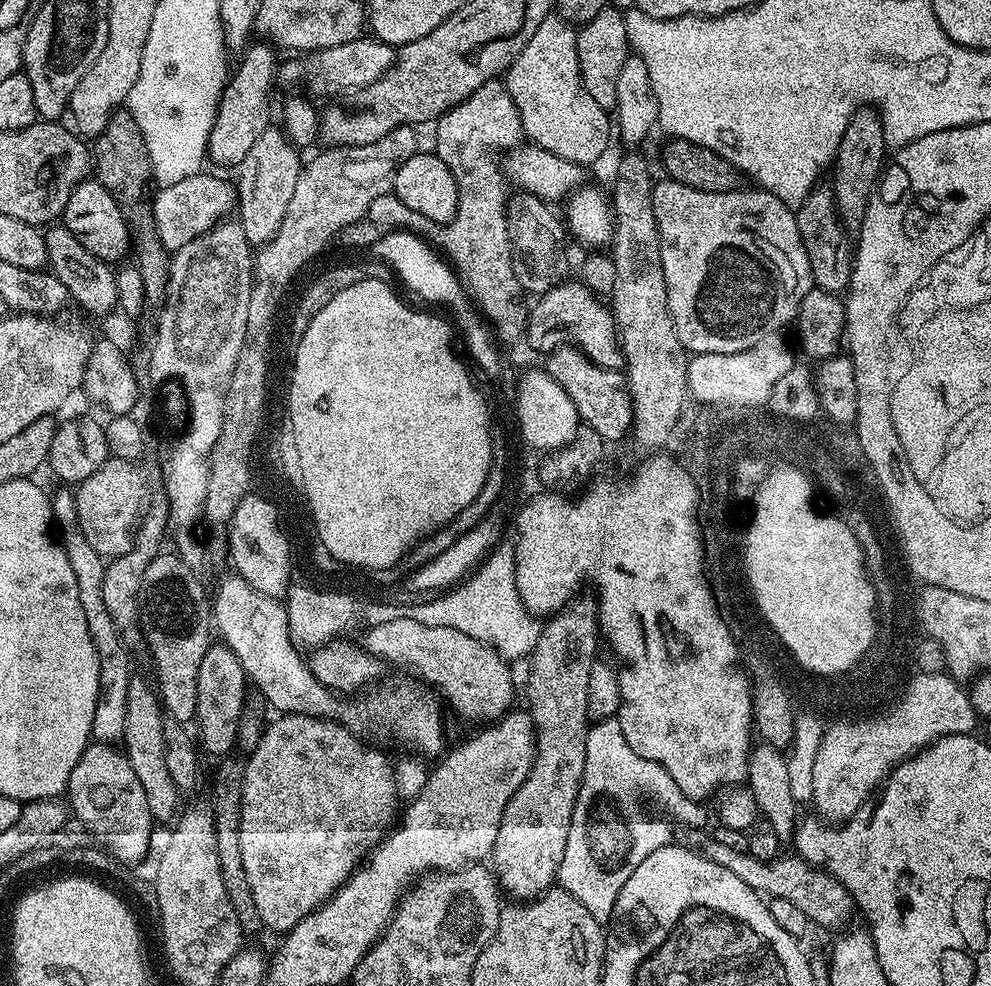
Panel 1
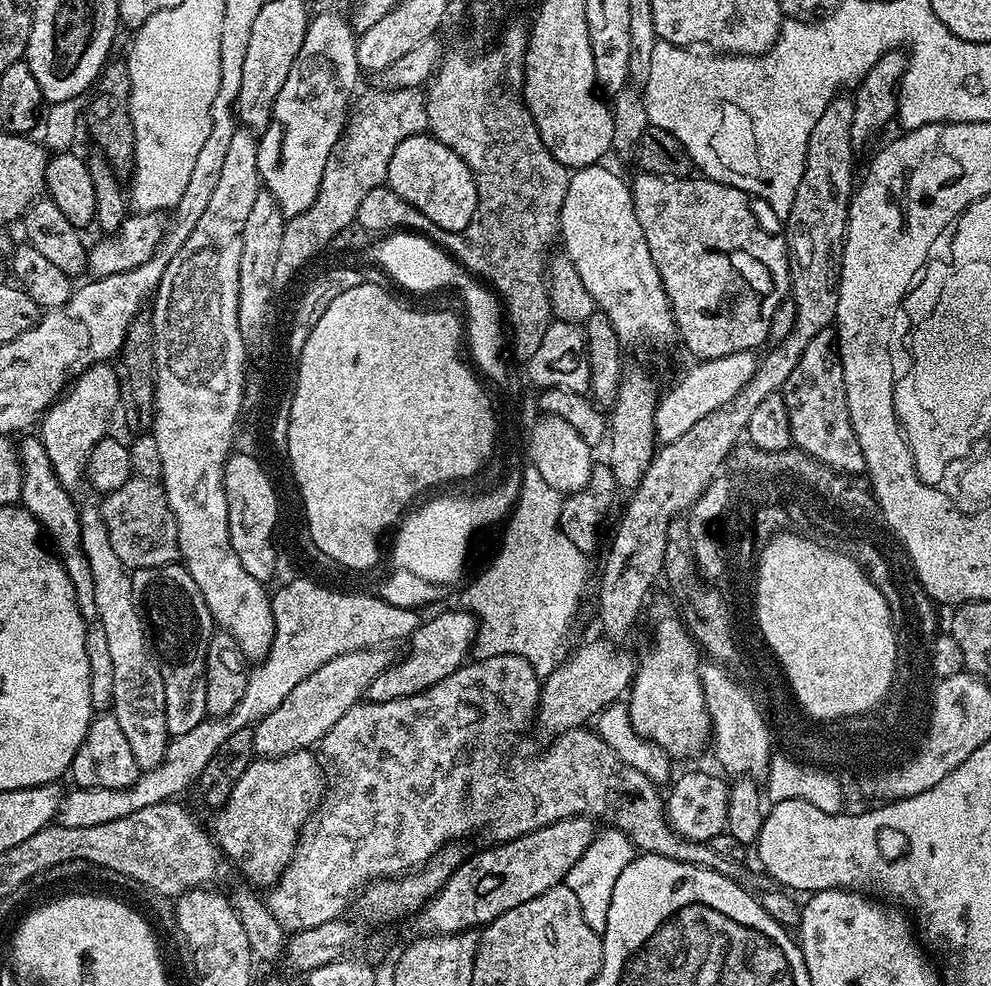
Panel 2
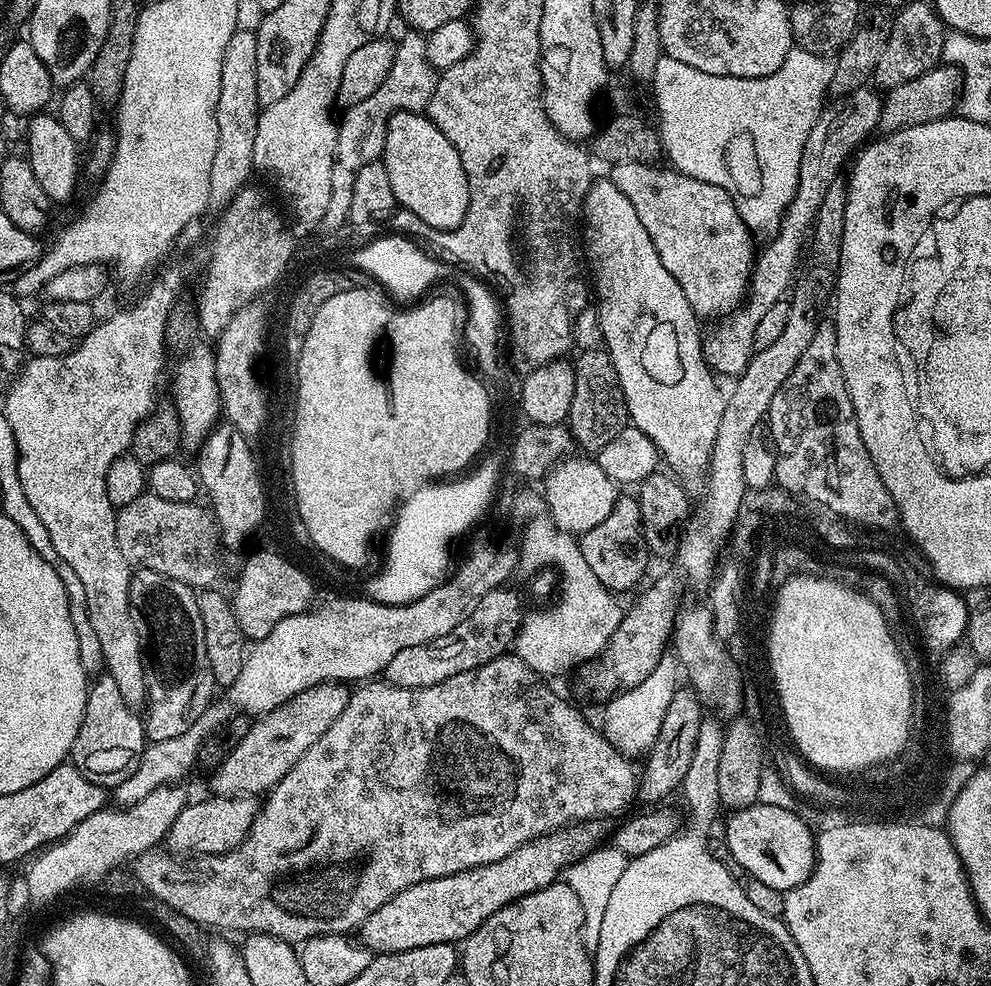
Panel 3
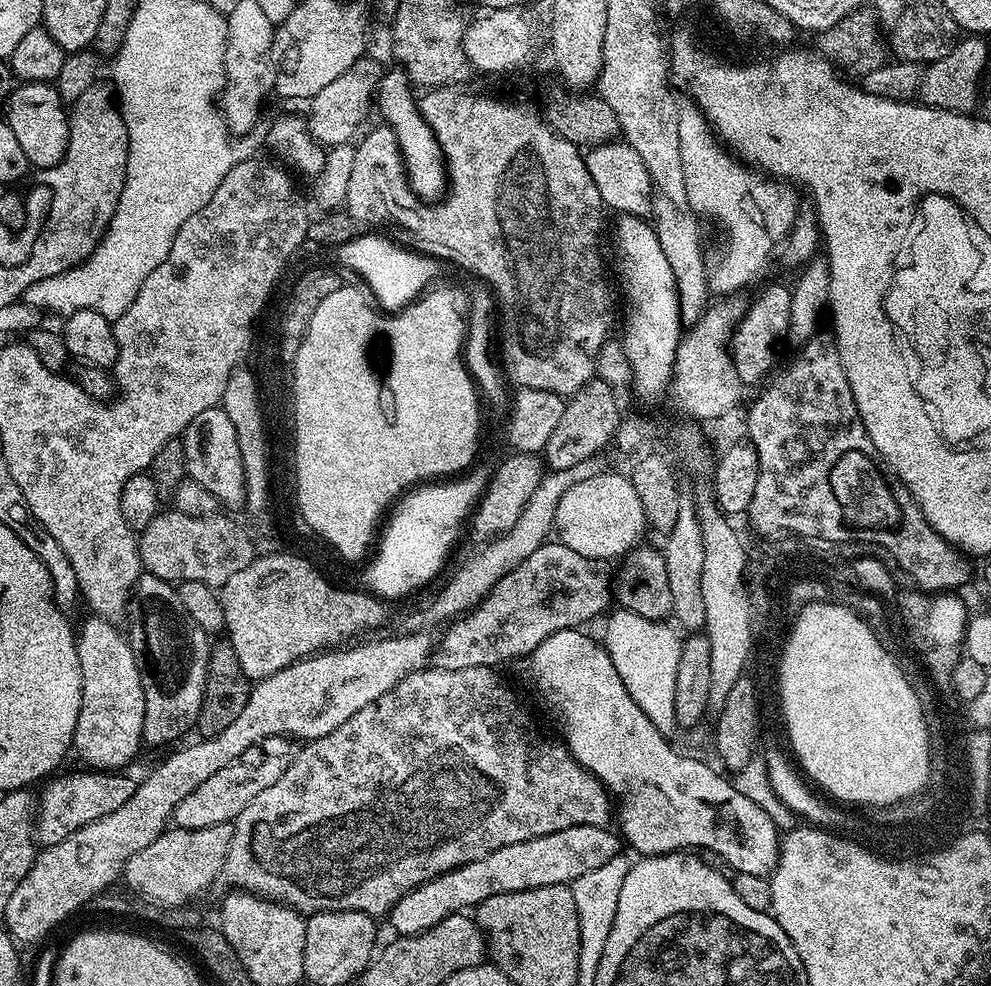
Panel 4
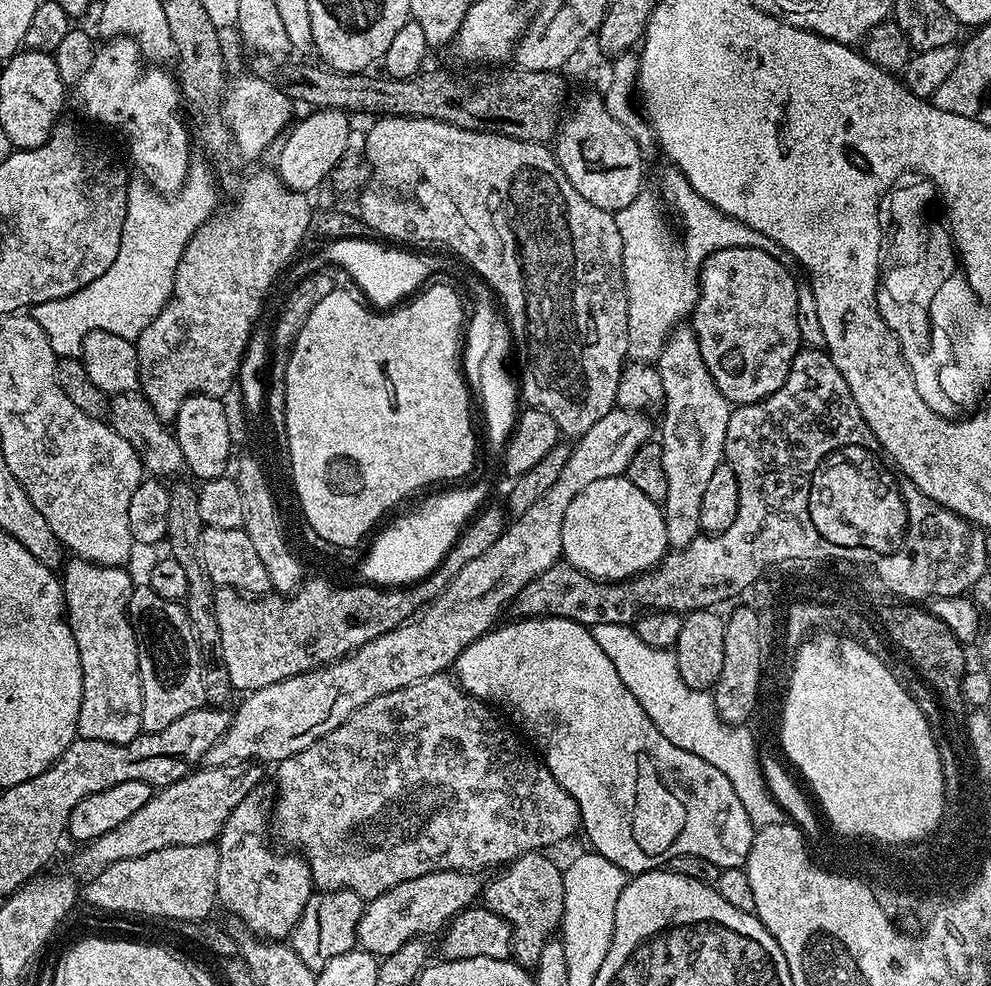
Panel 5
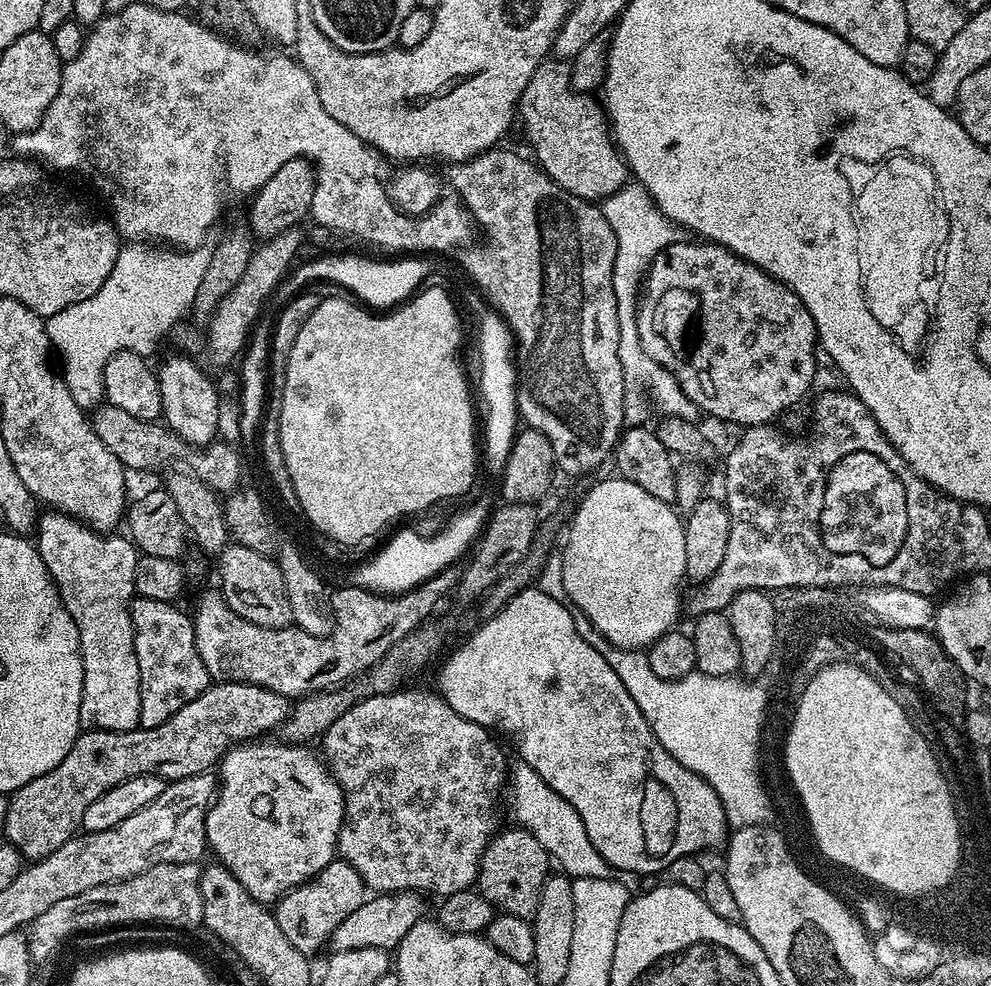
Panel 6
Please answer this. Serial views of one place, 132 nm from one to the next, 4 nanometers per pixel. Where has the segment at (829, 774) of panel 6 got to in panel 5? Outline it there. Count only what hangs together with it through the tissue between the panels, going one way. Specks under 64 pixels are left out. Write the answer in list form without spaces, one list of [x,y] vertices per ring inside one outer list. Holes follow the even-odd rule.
[[[822,640],[809,642],[808,648],[800,652],[800,664],[794,666],[792,679],[792,696],[786,698],[786,722],[784,724],[784,744],[786,751],[792,752],[794,762],[791,767],[804,775],[803,783],[818,794],[820,811],[823,819],[833,824],[839,832],[868,832],[868,836],[884,840],[912,840],[924,836],[932,824],[936,824],[936,816],[940,816],[940,764],[936,764],[936,748],[932,748],[932,740],[928,740],[928,728],[924,728],[924,720],[920,720],[920,712],[912,708],[912,700],[904,696],[900,688],[896,688],[896,680],[868,656],[859,641],[851,644],[848,640]]]

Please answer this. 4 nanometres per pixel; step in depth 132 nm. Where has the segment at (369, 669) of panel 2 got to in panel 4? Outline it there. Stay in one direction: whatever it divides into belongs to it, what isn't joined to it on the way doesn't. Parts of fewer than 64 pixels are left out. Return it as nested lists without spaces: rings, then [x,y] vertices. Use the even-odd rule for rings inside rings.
[[[271,736],[258,745],[258,752],[261,752],[261,756],[257,758],[256,764],[237,762],[230,766],[222,766],[222,770],[210,774],[210,778],[206,778],[206,782],[202,782],[202,786],[198,786],[198,790],[186,794],[186,798],[182,798],[182,802],[178,802],[171,823],[177,828],[186,830],[200,830],[206,826],[232,824],[236,816],[242,814],[246,810],[246,806],[250,806],[250,801],[257,794],[262,794],[262,790],[266,790],[266,786],[274,786],[274,782],[278,782],[278,778],[282,778],[282,774],[286,774],[294,755],[292,744],[291,739]]]

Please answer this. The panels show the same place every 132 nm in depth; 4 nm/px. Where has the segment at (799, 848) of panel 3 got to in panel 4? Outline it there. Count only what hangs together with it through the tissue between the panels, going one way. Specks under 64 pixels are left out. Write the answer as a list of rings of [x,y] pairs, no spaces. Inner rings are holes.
[[[571,628],[570,630],[562,630],[558,634],[550,634],[550,638],[546,638],[546,642],[542,642],[542,646],[538,646],[533,650],[532,655],[527,657],[526,664],[528,664],[528,672],[532,675],[532,684],[536,687],[537,694],[548,703],[550,711],[557,712],[560,715],[560,724],[564,727],[562,740],[563,743],[567,744],[572,757],[586,771],[594,773],[603,782],[605,788],[607,788],[609,797],[614,801],[615,819],[617,821],[620,819],[618,832],[622,837],[623,843],[627,847],[629,844],[634,851],[640,852],[639,855],[641,857],[661,857],[666,855],[667,852],[709,848],[725,858],[735,873],[741,872],[742,874],[758,874],[759,876],[771,877],[780,857],[780,841],[782,836],[781,833],[776,831],[774,822],[770,822],[770,814],[766,814],[766,810],[762,810],[762,806],[758,806],[758,802],[750,802],[750,798],[746,798],[746,794],[742,794],[736,790],[723,777],[722,772],[713,767],[712,764],[703,764],[702,761],[695,760],[692,756],[683,756],[682,753],[675,752],[668,745],[669,741],[658,730],[658,726],[654,726],[654,722],[650,722],[650,718],[646,718],[646,714],[642,714],[642,706],[638,706],[638,702],[634,702],[634,698],[630,698],[630,694],[626,690],[622,678],[618,678],[618,670],[614,670],[614,662],[610,662],[610,654],[604,648],[603,643],[599,639],[591,640],[584,632],[587,631]]]

